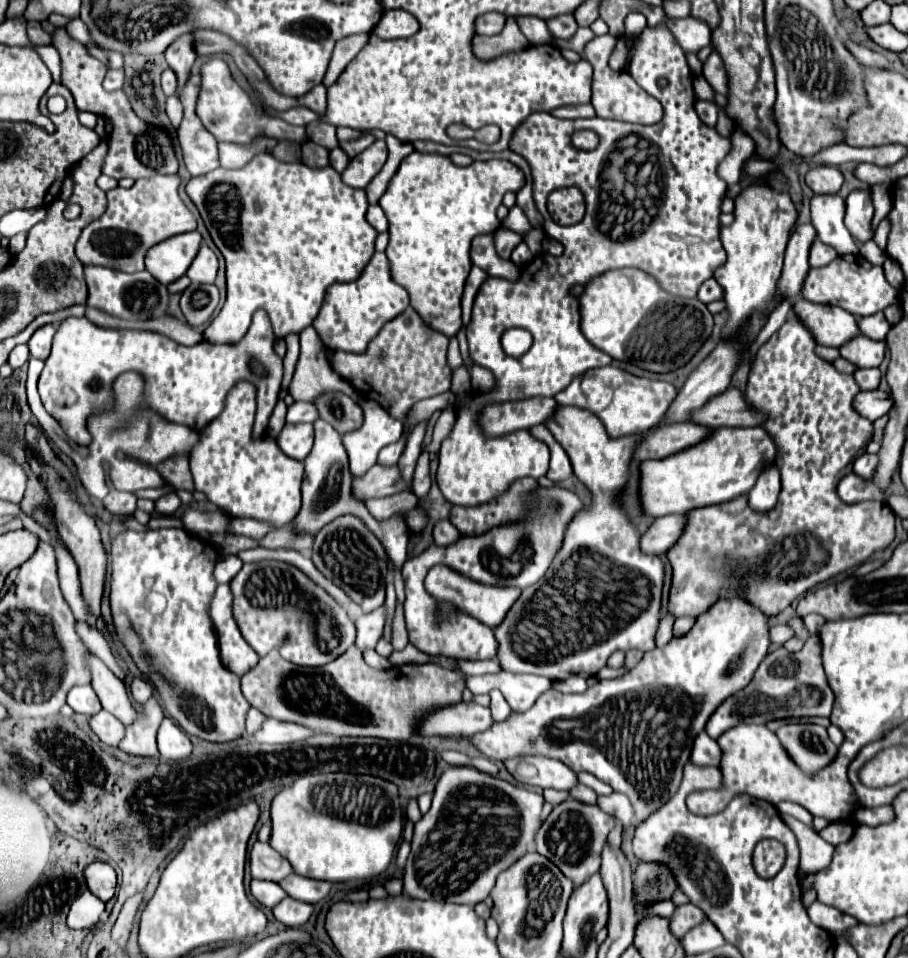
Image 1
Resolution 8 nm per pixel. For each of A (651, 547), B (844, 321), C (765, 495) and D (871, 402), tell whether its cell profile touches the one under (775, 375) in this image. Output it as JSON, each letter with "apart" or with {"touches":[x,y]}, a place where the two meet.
{"A":{"touches":[680,535]},"B":{"touches":[807,328]},"C":{"touches":[777,496]},"D":{"touches":[856,411]}}

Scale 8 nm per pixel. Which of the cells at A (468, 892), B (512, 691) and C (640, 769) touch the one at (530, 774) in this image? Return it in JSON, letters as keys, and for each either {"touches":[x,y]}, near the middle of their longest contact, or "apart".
{"A":{"touches":[530,787]},"B":"apart","C":{"touches":[543,755]}}

